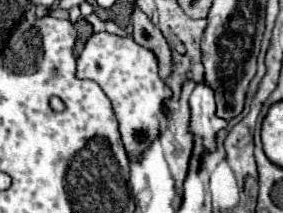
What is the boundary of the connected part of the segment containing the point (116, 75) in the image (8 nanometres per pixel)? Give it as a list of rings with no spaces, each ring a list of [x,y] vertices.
[[[100,32],[86,42],[86,48],[78,58],[78,78],[94,80],[110,98],[128,156],[130,160],[136,160],[142,148],[158,138],[158,112],[166,110],[166,98],[172,94],[158,76],[156,56],[140,44],[134,44],[130,38]]]

